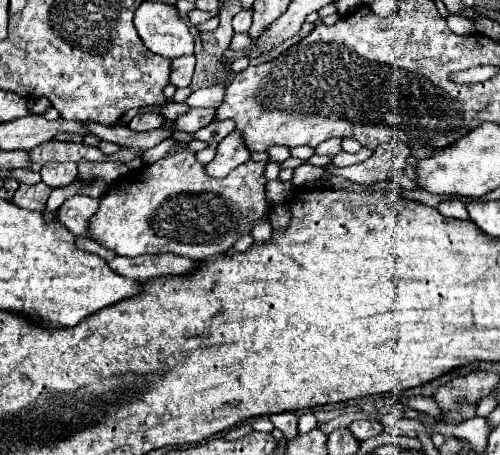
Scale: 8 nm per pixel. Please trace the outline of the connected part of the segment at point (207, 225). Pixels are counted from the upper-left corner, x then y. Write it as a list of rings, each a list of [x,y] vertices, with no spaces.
[[[178,146],[178,152],[172,148],[168,156],[154,164],[143,167],[136,178],[126,178],[116,184],[112,184],[102,196],[98,204],[98,212],[92,216],[88,224],[88,234],[92,240],[96,240],[100,246],[114,250],[118,256],[144,256],[144,254],[176,254],[186,256],[192,260],[200,260],[206,256],[222,254],[232,250],[234,242],[250,232],[252,224],[266,216],[270,210],[270,204],[264,196],[264,166],[266,162],[254,162],[248,160],[240,164],[236,170],[232,170],[226,178],[216,180],[210,178],[204,172],[204,164],[200,164],[194,158],[194,152],[184,150]]]

